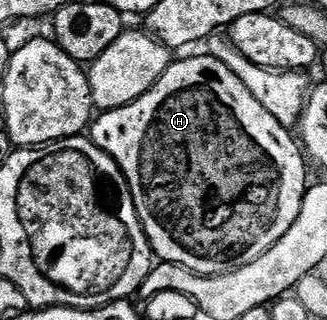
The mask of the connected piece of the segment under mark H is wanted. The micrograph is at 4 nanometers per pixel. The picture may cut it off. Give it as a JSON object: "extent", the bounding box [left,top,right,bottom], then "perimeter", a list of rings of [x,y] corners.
{"extent":[89,53,309,275],"perimeter":[[[210,53],[202,54],[195,55],[192,59],[176,58],[156,83],[141,97],[137,97],[137,101],[112,111],[102,112],[92,122],[89,138],[109,157],[113,157],[113,161],[117,161],[127,182],[127,188],[131,190],[130,199],[137,205],[139,220],[143,232],[147,234],[147,242],[151,244],[152,252],[162,262],[176,263],[202,275],[224,275],[249,265],[249,261],[257,261],[257,257],[273,249],[273,245],[277,245],[277,241],[281,241],[281,237],[289,233],[289,225],[293,225],[293,221],[297,221],[301,213],[303,195],[309,186],[309,163],[300,140],[288,128],[283,127],[281,121],[277,121],[277,117],[273,117],[273,113],[269,113],[269,109],[265,109],[265,105],[261,105],[261,101],[257,101],[253,93],[249,93],[249,89],[245,89],[241,77],[237,77],[237,73],[233,73],[224,63],[214,59]]]}

